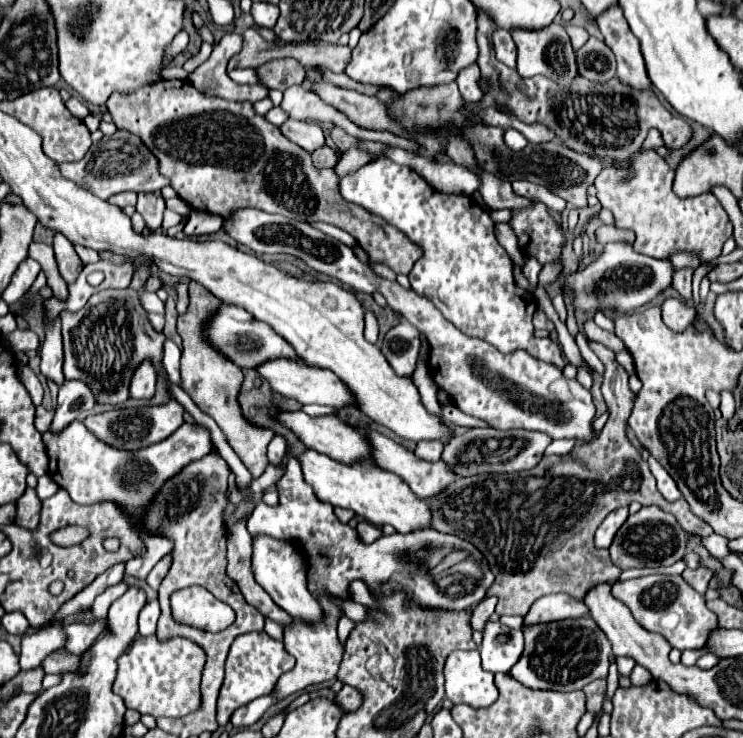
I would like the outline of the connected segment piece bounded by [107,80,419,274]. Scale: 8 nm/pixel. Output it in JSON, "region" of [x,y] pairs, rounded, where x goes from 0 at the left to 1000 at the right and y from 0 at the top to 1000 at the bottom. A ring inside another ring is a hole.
{"region":[[[214,108],[209,114],[201,114],[198,119],[187,119],[187,125],[179,125],[176,130],[149,130],[144,136],[144,149],[160,176],[179,179],[190,187],[190,192],[211,214],[214,233],[227,244],[241,268],[260,285],[279,285],[297,295],[311,295],[324,282],[346,282],[394,298],[440,301],[470,314],[497,344],[499,358],[518,358],[532,371],[550,371],[559,352],[564,350],[564,339],[559,336],[559,331],[553,331],[548,320],[542,320],[534,309],[526,309],[507,293],[494,290],[491,282],[464,274],[456,266],[451,233],[445,228],[424,228],[419,220],[419,209],[392,195],[392,190],[386,190],[373,171],[354,163],[354,157],[346,157],[338,138],[279,133],[249,108]]]}

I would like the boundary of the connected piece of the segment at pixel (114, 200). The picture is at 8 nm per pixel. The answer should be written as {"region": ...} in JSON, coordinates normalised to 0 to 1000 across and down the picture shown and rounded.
{"region":[[[160,260],[160,263],[149,266],[149,268],[147,268],[147,274],[149,274],[149,276],[155,276],[155,279],[160,279],[160,282],[182,279],[182,274],[184,274],[184,263],[182,263],[182,260]]]}

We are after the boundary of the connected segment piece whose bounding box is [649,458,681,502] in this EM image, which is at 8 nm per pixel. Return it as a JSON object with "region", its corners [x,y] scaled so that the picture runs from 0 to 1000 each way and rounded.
{"region":[[[873,621],[873,634],[876,634],[876,642],[879,642],[882,650],[884,650],[884,664],[890,667],[890,672],[892,672],[895,678],[900,678],[900,680],[914,678],[914,675],[917,675],[917,667],[914,667],[908,650],[898,642],[898,637],[895,637],[882,621]]]}

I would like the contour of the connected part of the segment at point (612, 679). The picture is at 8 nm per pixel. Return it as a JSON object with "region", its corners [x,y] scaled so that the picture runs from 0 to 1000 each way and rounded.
{"region":[[[824,898],[820,904],[818,916],[817,916],[817,935],[816,944],[824,947],[828,935],[833,930],[833,913],[830,913],[830,901]]]}

